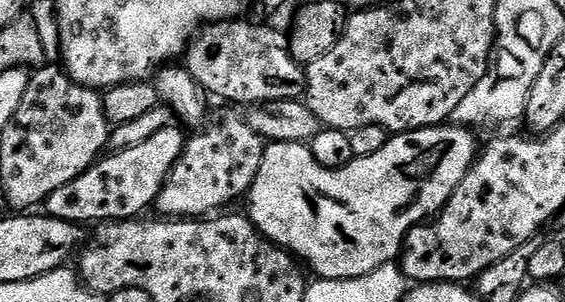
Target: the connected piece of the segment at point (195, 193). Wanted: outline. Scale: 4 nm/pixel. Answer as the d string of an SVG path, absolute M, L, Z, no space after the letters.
M244 117L214 123L193 134L196 136L193 139L191 136L185 142L184 153L168 175L154 204L155 210L164 214L161 216L176 221L208 217L224 209L219 207L226 206L231 199L236 199L239 195L240 198L247 196L248 190L252 188L254 177L258 177L258 169L262 165L266 140L254 133L254 129L250 129L247 118Z

